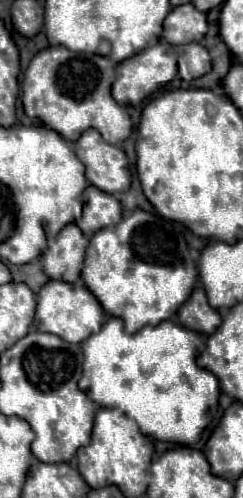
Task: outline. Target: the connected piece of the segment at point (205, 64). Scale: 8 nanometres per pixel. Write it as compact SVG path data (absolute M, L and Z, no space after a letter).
M186 44L178 52L178 70L184 80L194 80L210 72L208 50L200 44Z

